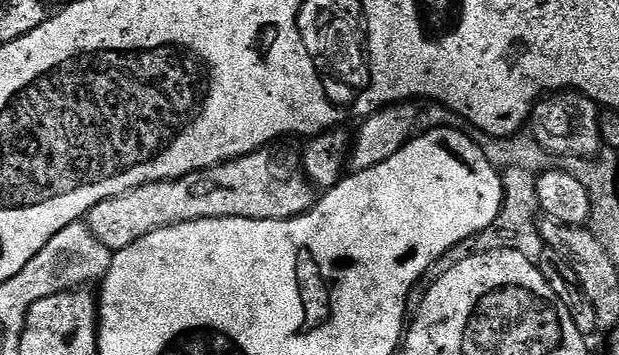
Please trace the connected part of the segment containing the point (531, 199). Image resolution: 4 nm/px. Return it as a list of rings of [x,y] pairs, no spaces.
[[[509,168],[502,171],[501,177],[505,201],[503,211],[499,213],[497,220],[493,220],[493,224],[489,224],[489,228],[485,228],[481,233],[475,234],[452,249],[446,250],[433,264],[429,264],[429,268],[423,274],[422,281],[426,287],[437,284],[437,280],[441,276],[445,276],[445,272],[449,272],[449,268],[461,264],[461,260],[469,260],[469,256],[484,254],[485,252],[497,252],[498,250],[526,251],[527,245],[533,240],[536,241],[536,226],[541,218],[537,184],[535,183],[536,175],[525,172],[523,168]]]

